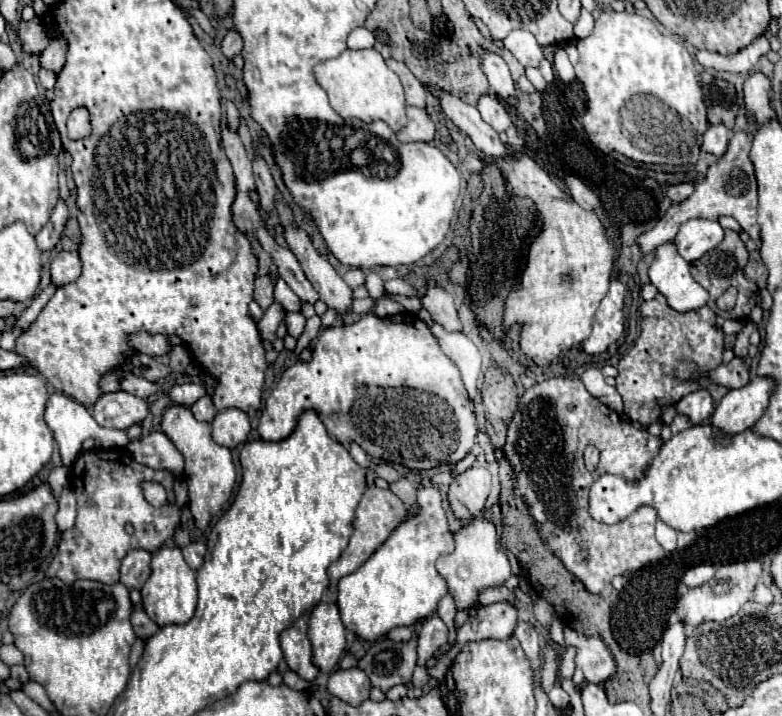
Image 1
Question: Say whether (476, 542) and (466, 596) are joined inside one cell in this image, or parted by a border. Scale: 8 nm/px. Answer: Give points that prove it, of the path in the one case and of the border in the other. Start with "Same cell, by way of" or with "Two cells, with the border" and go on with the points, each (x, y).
Same cell, by way of (471, 580)

